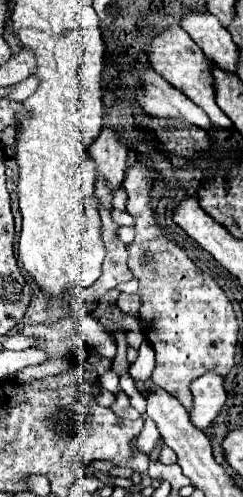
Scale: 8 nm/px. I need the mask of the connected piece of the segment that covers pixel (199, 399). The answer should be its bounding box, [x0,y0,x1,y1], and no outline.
[188,372,226,430]

